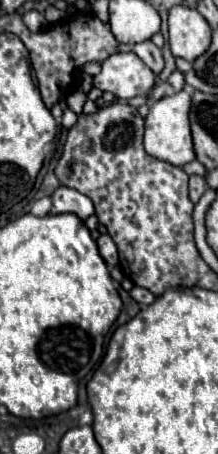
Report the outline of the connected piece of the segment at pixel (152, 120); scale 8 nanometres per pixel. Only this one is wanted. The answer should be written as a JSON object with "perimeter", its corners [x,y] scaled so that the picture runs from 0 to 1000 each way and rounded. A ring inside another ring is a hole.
{"perimeter":[[[849,198],[702,225],[665,260],[665,330],[683,344],[821,370],[894,352],[894,330],[885,330],[885,308],[867,286],[867,229],[876,229],[876,207]]]}

